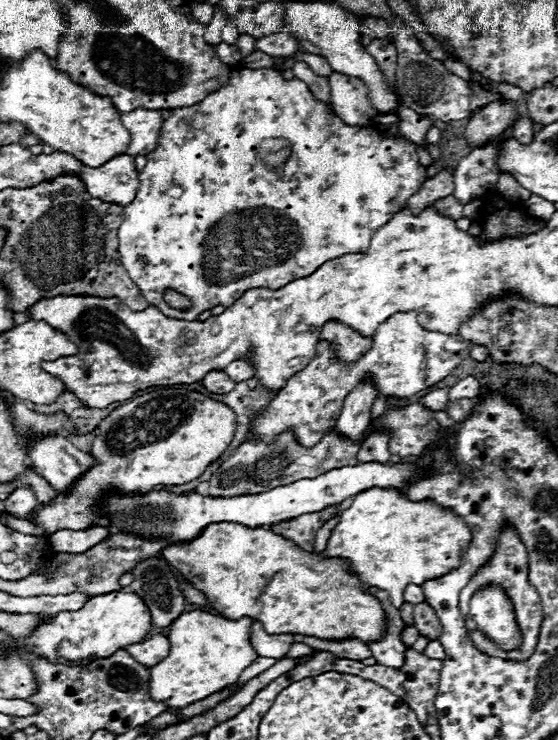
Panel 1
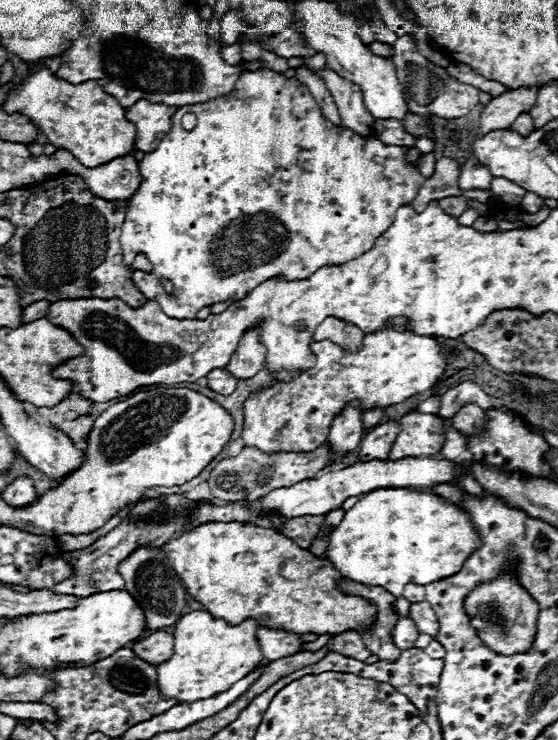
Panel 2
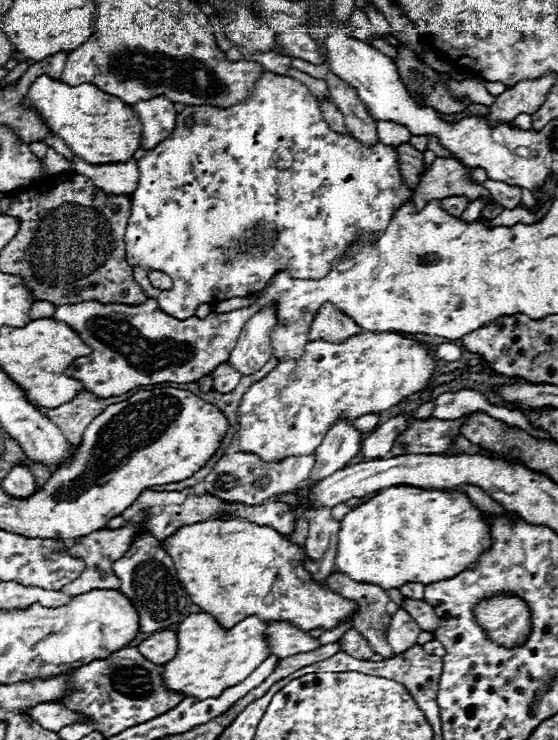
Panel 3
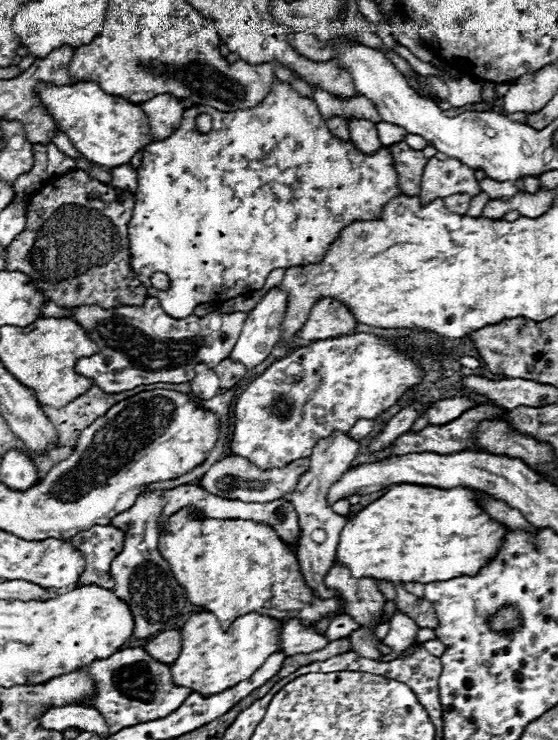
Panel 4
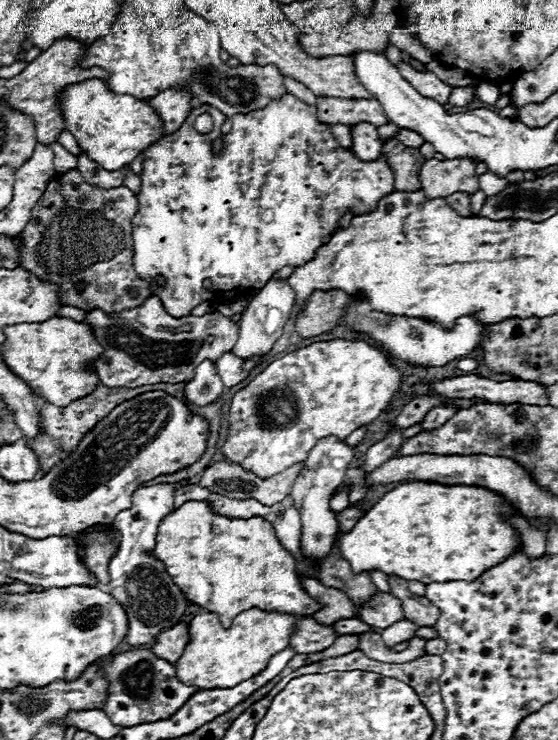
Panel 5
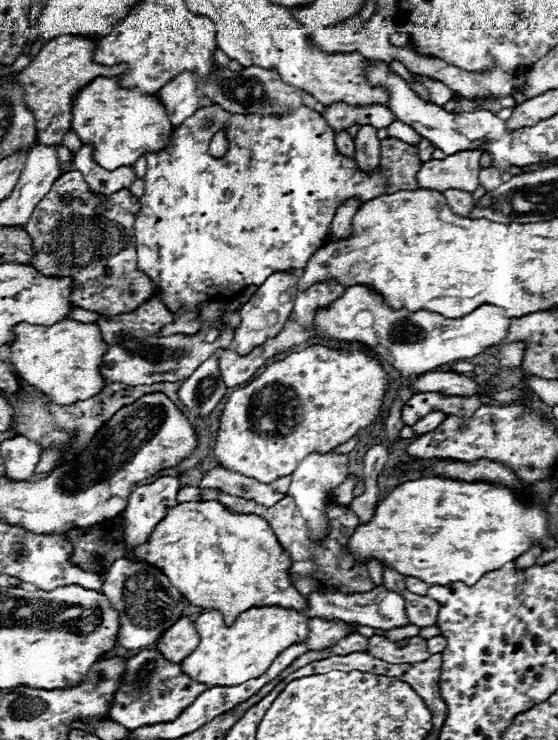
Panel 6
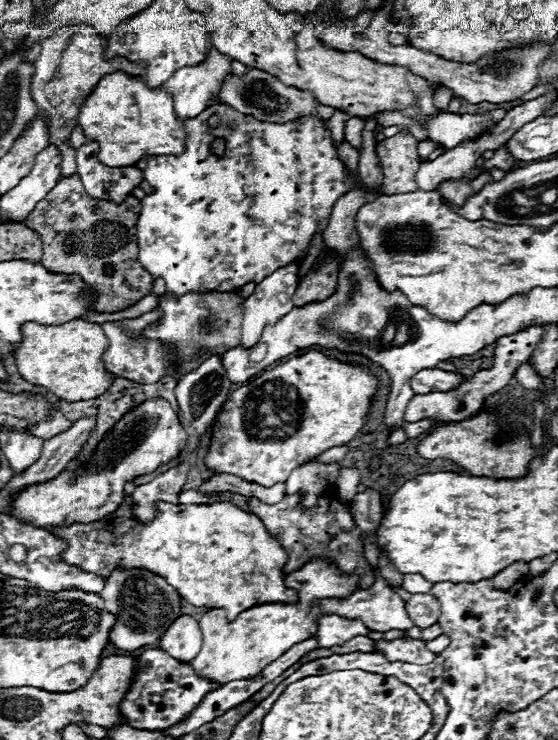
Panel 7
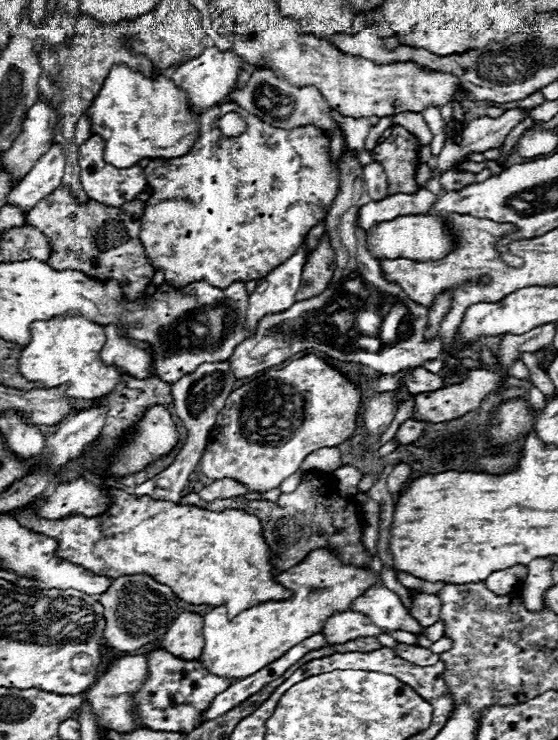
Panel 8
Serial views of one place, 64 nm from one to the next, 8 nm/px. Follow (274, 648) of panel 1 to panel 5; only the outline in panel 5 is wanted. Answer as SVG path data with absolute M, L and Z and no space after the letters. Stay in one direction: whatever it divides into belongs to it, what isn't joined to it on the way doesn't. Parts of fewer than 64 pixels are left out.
M296 618L296 632L290 636L288 646L298 654L312 654L328 648L336 638L332 626L322 626L312 618Z

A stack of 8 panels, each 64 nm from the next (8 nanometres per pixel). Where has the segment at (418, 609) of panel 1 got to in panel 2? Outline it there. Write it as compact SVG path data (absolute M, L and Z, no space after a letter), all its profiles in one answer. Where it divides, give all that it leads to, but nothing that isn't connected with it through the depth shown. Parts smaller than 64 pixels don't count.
M416 602L416 604L412 604L410 616L412 616L412 620L416 622L416 628L422 634L430 634L432 638L438 634L440 624L438 624L438 618L436 618L432 606L428 606L428 602Z

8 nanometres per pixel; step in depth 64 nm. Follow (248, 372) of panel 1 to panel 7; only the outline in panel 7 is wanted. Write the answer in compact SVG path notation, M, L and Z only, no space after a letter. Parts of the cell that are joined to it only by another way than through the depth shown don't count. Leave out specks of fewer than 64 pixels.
M290 264L290 266L278 268L276 272L272 272L270 276L266 276L260 284L256 284L254 294L244 302L244 314L242 314L242 326L240 326L240 330L242 330L240 346L252 348L260 340L266 324L276 324L284 314L288 314L288 310L294 308L292 296L296 292L298 284L300 284L298 270L300 270L298 264Z

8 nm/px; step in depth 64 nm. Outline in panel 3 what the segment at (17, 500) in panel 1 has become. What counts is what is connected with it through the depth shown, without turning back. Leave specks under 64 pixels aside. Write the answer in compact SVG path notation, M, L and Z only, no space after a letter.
M28 466L12 468L12 472L2 482L2 490L12 498L28 498L28 496L32 496L34 490L36 490L36 484L34 484L34 476L28 470Z

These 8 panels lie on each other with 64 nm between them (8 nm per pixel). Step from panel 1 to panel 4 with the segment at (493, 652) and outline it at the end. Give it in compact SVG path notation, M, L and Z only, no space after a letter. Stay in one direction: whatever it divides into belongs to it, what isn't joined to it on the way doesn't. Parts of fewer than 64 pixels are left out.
M504 606L500 608L492 618L490 618L490 626L496 632L512 632L516 626L520 626L522 618L518 614L518 610L514 610L512 606Z

